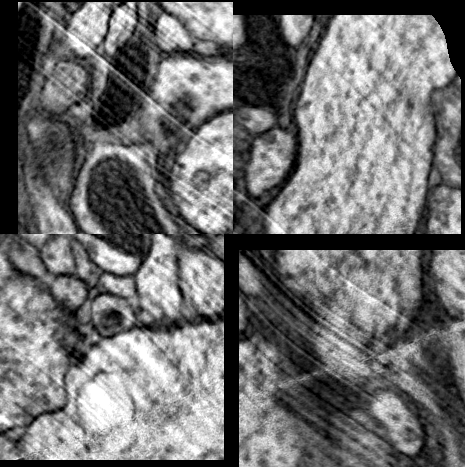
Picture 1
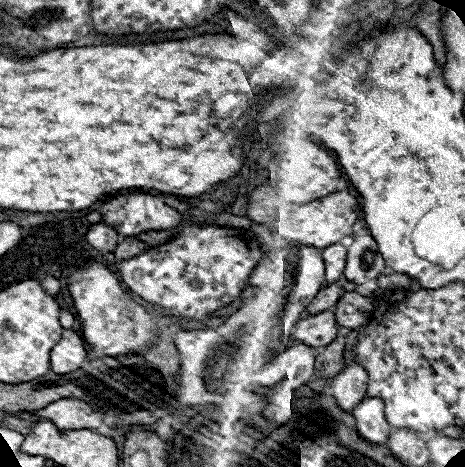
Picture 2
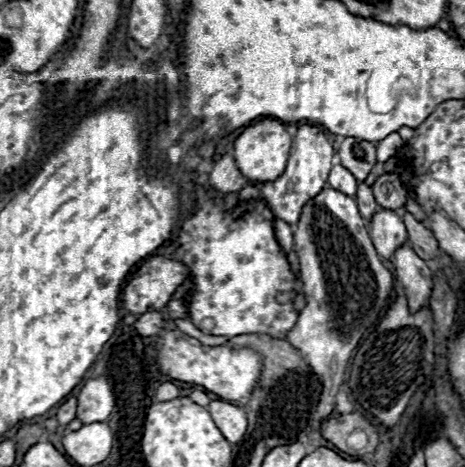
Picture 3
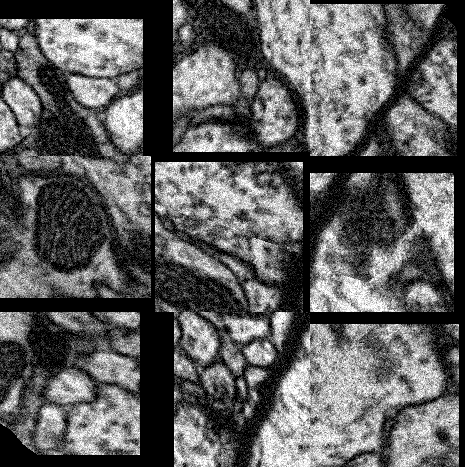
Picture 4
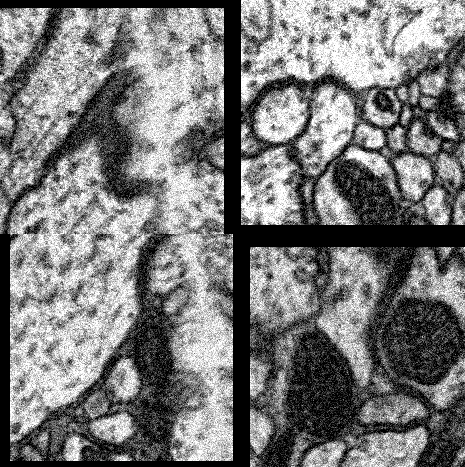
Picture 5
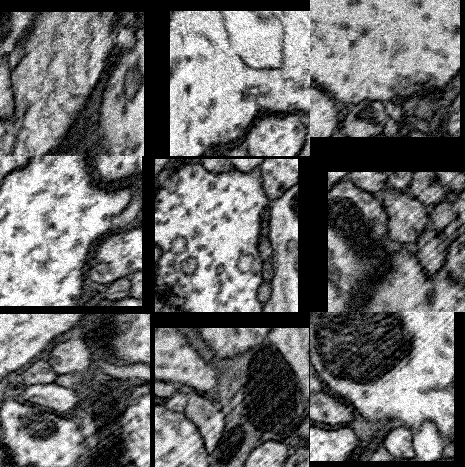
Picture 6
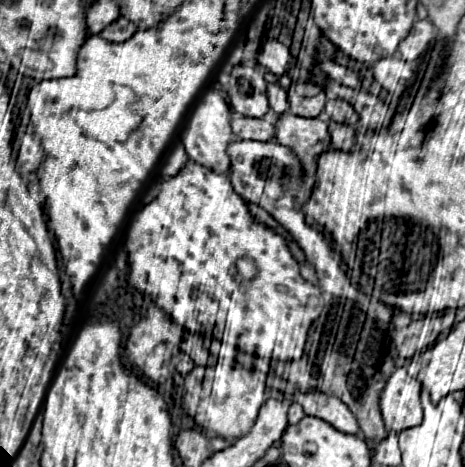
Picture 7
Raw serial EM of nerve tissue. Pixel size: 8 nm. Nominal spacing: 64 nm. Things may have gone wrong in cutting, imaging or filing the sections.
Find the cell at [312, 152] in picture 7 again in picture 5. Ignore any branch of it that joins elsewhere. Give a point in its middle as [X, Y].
[416, 173]

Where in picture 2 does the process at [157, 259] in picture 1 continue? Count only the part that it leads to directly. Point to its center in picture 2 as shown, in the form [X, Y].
[329, 220]

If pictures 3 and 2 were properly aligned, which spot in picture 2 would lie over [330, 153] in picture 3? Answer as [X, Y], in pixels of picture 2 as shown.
[348, 231]

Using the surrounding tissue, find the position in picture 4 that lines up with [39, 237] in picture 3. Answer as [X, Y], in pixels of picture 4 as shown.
[352, 69]

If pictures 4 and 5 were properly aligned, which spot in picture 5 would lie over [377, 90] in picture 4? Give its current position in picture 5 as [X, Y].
[44, 198]

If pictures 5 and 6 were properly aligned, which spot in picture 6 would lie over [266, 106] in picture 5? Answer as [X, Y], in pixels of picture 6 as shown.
[262, 133]

